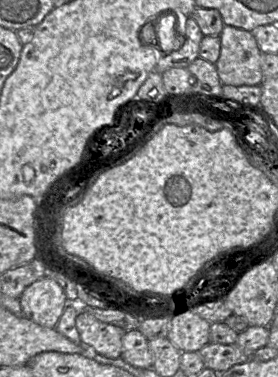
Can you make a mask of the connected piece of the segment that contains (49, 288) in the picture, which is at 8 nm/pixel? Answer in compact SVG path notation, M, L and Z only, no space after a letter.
M48 276L26 287L19 301L22 316L47 328L56 327L69 303L64 289Z

